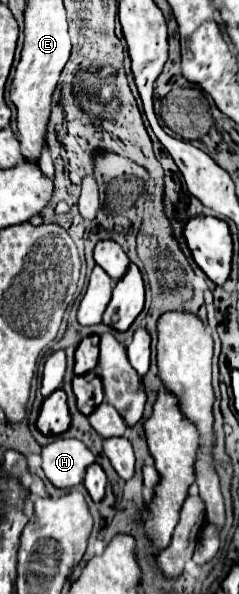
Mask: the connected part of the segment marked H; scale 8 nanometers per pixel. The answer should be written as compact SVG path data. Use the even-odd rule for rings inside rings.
M57 439L43 447L41 469L59 489L75 487L83 481L85 469L95 463L93 453L79 439Z

